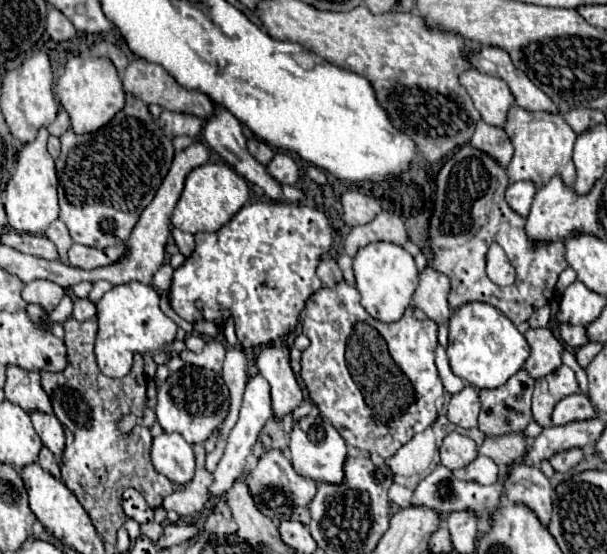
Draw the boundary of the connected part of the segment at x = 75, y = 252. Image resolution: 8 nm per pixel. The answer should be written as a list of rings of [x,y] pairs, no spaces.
[[[72,244],[72,248],[68,250],[68,262],[70,266],[92,270],[92,268],[106,266],[120,260],[124,252],[126,252],[126,246],[110,246],[104,250],[98,250],[98,248],[88,248],[82,244]]]

